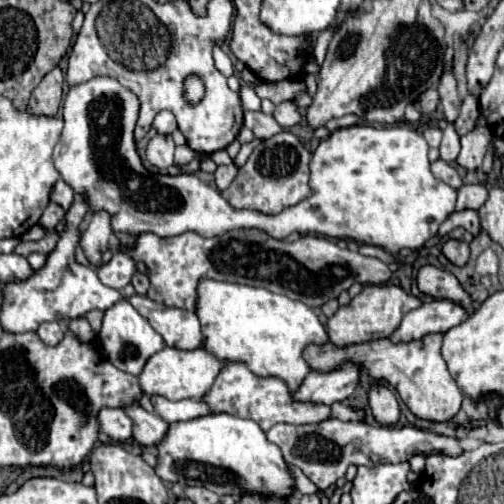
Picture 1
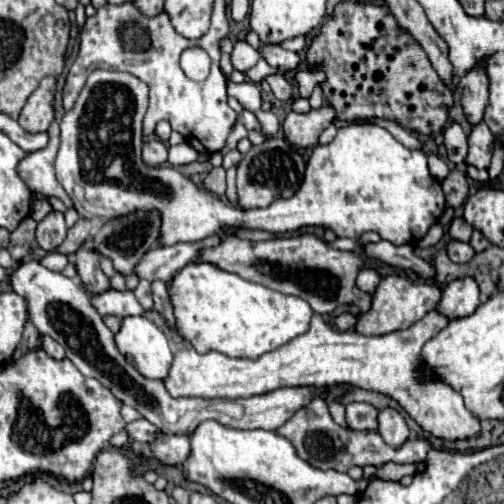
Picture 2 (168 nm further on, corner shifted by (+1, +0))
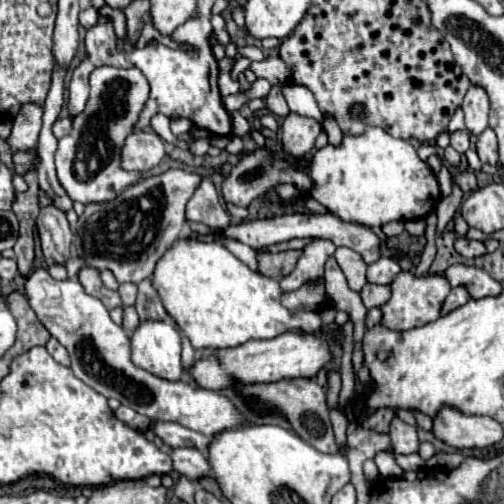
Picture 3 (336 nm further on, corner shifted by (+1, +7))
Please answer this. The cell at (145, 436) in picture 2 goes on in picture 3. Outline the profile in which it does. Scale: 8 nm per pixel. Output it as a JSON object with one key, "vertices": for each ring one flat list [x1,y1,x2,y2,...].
{"vertices":[[156,421,150,427,154,431,156,437,160,437,166,445,174,447,174,445,198,445,198,449,206,451,210,439,202,433,194,433,192,429,186,429,184,425,178,423,164,423,164,421]]}

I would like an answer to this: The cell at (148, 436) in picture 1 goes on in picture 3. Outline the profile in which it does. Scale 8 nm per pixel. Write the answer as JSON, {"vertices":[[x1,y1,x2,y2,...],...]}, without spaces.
{"vertices":[[174,447,172,453,172,465,180,475,186,475,192,481,198,481,200,477,210,473,208,457,196,447]]}

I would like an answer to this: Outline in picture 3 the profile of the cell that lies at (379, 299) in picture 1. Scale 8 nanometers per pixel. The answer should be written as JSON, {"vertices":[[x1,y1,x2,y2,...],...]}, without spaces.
{"vertices":[[402,271,392,279,390,289,392,289,392,295,390,295,388,303,384,303,380,307,382,309,380,323,392,331,406,331,406,329,436,321,440,317,440,307,442,307,442,301,446,299,446,295,450,293,450,283,442,275,416,277,410,271]]}

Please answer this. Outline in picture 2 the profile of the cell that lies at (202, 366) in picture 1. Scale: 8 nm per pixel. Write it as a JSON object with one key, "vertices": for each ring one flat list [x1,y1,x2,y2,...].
{"vertices":[[438,310,428,312,414,326,392,332,386,336,362,336,358,332,334,332,322,316,314,314,310,330,290,340,274,352,266,352,258,360,230,358,220,352,198,354,192,346,182,346,174,354,170,376,164,382,166,390,178,396,200,396,200,398,248,398,256,394,274,392,286,386,334,386,352,384,364,390,382,392,394,398,422,430,444,440,468,440,482,432,480,422,466,410,462,396,442,380,430,376,420,368,422,346,448,326,448,318]]}

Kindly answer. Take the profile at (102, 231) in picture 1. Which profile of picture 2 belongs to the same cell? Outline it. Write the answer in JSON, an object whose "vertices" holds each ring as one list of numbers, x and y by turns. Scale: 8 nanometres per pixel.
{"vertices":[[82,246,76,252,76,270,78,270,82,286,88,294,106,292,106,288,110,288,110,280,100,270,100,256,94,250,88,250]]}

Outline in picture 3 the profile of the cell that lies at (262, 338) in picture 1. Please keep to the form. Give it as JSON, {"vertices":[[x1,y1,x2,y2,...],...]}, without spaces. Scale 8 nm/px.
{"vertices":[[178,239,158,261,152,285,162,297,168,315,192,341,196,351,206,347,238,347,252,339,274,339,290,329,316,333,322,329,316,311,290,311,280,303,278,281,262,277,238,261,222,243]]}

